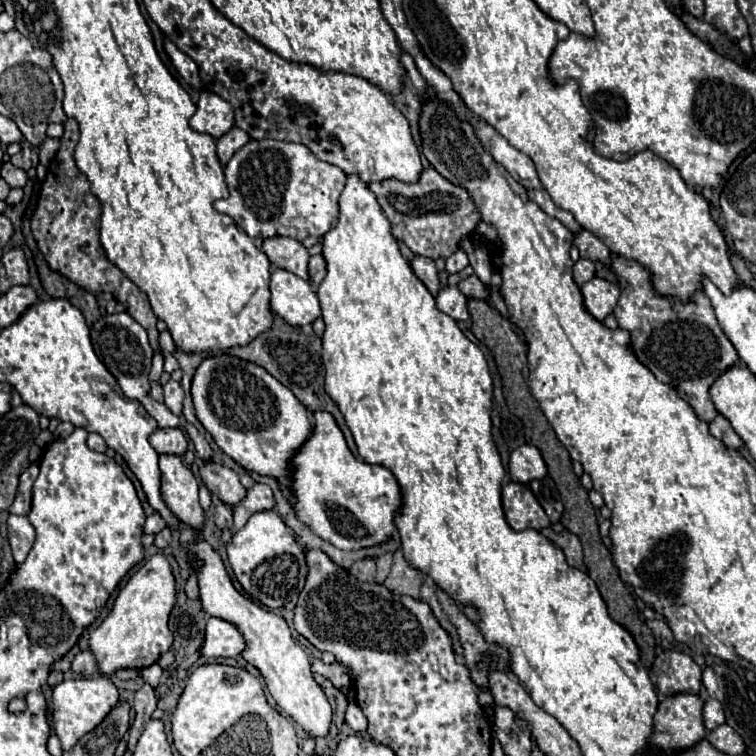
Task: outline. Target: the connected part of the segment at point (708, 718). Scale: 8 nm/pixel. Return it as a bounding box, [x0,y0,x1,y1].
[703,700,725,730]

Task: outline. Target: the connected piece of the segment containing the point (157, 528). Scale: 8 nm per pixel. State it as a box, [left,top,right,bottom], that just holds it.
[145,514,165,534]

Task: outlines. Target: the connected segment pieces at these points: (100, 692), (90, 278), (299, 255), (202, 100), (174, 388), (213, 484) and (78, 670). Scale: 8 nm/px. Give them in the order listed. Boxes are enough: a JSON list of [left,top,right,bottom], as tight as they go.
[[53,676,119,750],[31,118,161,352],[259,236,309,280],[189,90,233,138],[163,380,183,416],[199,462,245,504],[71,650,97,676]]

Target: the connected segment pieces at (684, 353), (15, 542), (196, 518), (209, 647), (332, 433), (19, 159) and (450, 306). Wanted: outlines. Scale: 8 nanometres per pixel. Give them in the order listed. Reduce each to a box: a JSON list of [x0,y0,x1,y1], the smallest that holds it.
[[573,230,739,422],[7,514,35,564],[159,456,205,530],[199,618,245,658],[293,412,403,550],[11,146,39,172],[435,286,469,322]]

